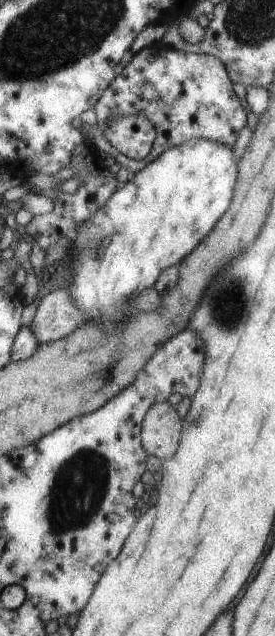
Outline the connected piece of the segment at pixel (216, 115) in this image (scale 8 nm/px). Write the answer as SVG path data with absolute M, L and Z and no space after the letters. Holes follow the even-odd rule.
M162 41L139 49L123 67L120 75L102 92L92 109L97 123L92 126L82 123L78 131L84 138L91 139L96 152L100 155L109 153L115 158L115 163L119 163L130 175L134 175L165 149L186 140L202 138L232 146L240 129L251 121L232 90L232 82L223 63L217 57L184 53ZM136 113L145 115L155 131L150 151L139 160L118 153L102 134L106 119Z

